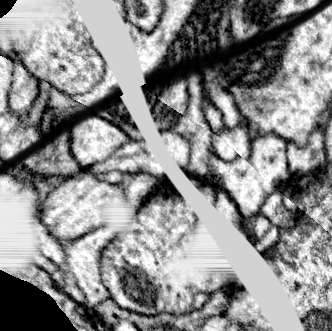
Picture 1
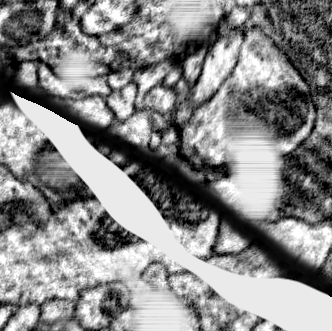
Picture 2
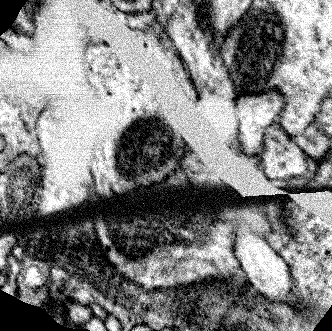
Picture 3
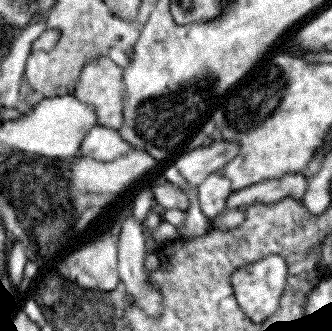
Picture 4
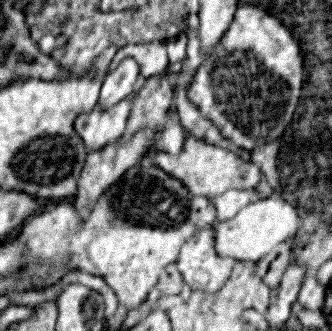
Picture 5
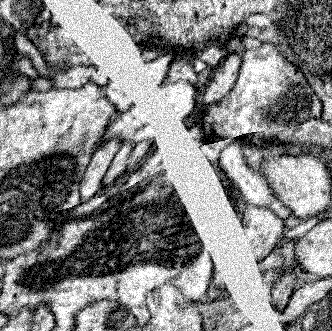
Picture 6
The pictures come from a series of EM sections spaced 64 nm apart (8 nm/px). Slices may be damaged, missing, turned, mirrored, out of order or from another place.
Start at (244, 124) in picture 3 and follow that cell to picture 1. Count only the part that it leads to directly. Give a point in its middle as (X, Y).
(249, 179)

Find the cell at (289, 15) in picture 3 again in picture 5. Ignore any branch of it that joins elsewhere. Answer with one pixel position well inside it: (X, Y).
(25, 138)

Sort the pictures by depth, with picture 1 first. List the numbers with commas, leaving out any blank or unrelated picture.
1, 6, 2, 4, 5, 3

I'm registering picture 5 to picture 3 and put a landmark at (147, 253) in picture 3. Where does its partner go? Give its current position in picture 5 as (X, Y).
(281, 81)

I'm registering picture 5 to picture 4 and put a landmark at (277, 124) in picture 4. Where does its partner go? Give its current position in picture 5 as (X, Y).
(39, 124)

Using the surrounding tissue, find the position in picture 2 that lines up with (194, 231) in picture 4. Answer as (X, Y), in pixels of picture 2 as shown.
(152, 71)

